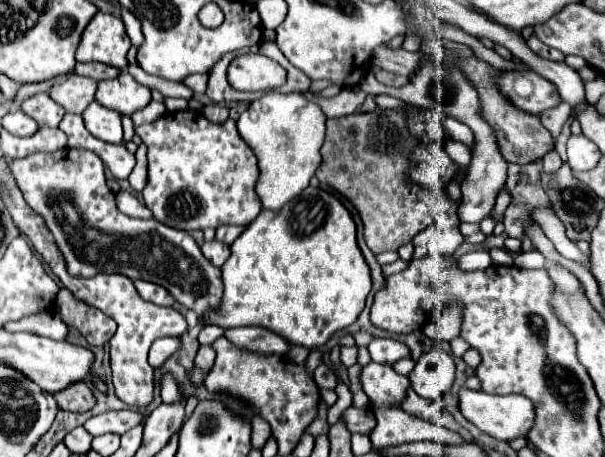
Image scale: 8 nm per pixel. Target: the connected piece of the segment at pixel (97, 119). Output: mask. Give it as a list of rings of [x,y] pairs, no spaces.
[[[91,102],[91,106],[83,112],[83,122],[91,136],[109,144],[123,142],[121,114],[117,110],[109,110],[97,102]]]

